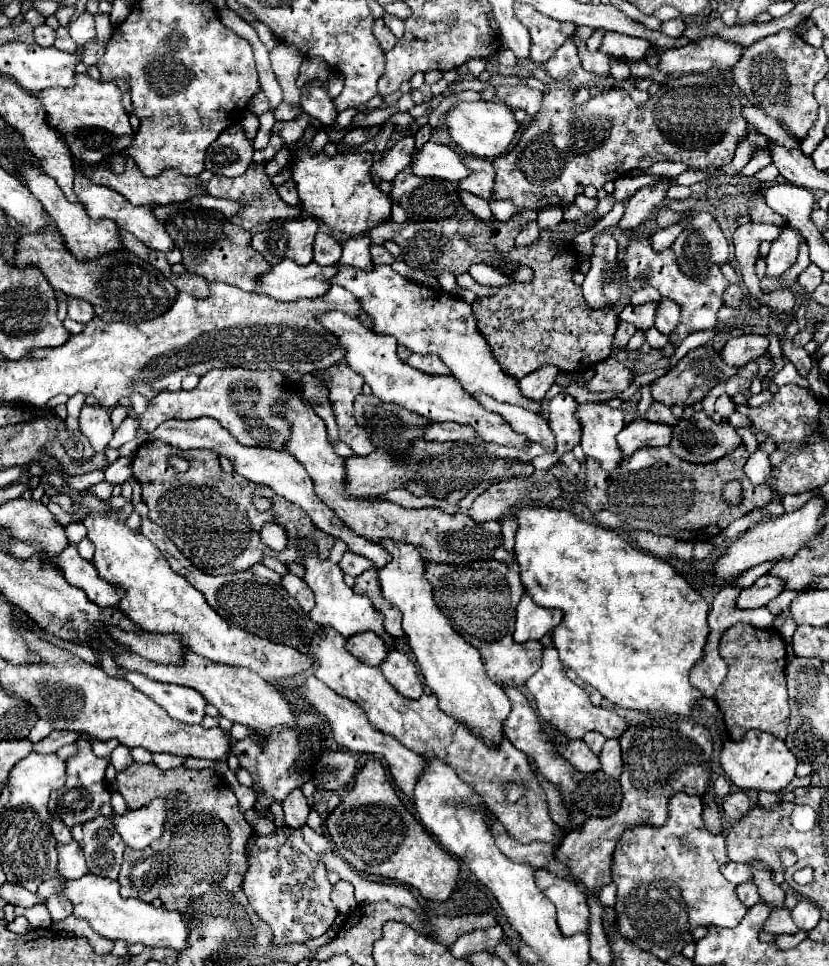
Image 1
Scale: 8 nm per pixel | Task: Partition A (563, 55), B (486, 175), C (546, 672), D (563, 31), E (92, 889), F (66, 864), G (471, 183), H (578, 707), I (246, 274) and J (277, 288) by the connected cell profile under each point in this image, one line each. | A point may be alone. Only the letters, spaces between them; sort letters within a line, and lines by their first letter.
A
B G
C H
D
E
F
I
J

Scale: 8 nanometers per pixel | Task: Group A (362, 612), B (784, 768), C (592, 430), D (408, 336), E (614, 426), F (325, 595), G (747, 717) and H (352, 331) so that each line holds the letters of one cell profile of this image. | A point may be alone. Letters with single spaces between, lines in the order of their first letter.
A F
B
C E
D
G
H

